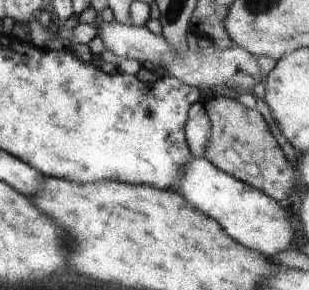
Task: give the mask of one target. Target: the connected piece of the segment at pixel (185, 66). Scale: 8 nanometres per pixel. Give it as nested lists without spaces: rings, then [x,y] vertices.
[[[117,21],[111,23],[103,22],[100,25],[98,36],[105,44],[107,50],[113,52],[117,57],[124,59],[134,59],[144,64],[149,61],[153,66],[161,67],[171,77],[189,87],[213,88],[217,85],[227,86],[227,88],[251,89],[257,83],[263,83],[261,69],[255,55],[248,53],[241,47],[227,47],[226,49],[216,49],[210,53],[197,53],[193,49],[173,49],[163,35],[154,35],[146,27],[122,25]]]

